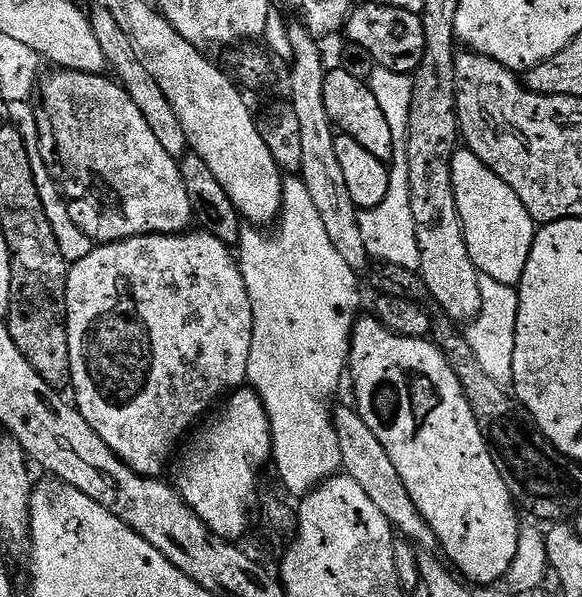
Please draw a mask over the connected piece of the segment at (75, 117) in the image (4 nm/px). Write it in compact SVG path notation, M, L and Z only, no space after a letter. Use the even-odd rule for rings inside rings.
M62 68L52 72L56 73L39 82L38 101L44 104L44 113L56 136L56 149L68 160L69 167L92 173L108 189L112 199L106 209L115 215L115 219L106 221L110 223L108 227L112 227L112 237L124 241L147 233L185 232L191 226L188 224L193 224L194 214L177 158L162 151L162 143L158 143L146 119L142 119L142 111L138 111L134 99L130 99L128 92L108 75L76 73Z

